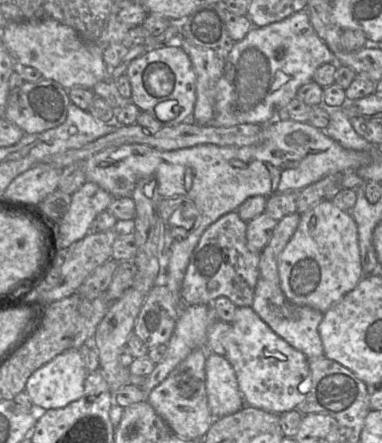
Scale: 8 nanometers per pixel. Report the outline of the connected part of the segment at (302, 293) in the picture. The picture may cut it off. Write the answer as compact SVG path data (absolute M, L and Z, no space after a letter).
M323 200L301 214L295 233L279 255L278 273L281 290L290 302L323 314L338 303L364 276L357 224L350 212Z

